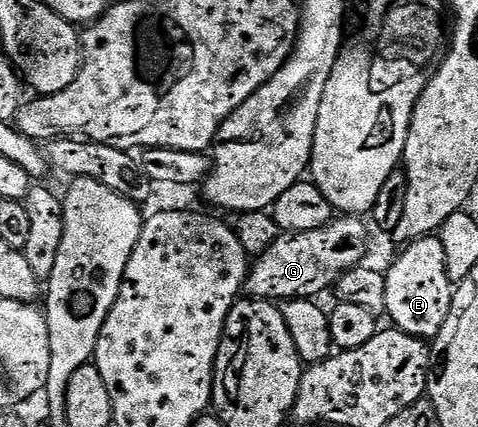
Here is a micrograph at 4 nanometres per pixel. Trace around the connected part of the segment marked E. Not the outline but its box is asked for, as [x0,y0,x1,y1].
[385,235,454,340]

